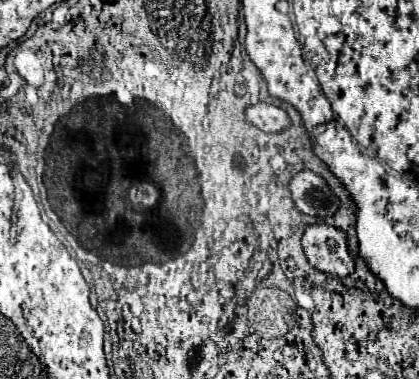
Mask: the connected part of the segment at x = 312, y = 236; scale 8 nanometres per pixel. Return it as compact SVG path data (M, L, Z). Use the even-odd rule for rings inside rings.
M327 224L307 226L303 234L303 250L307 260L325 274L345 278L355 270L355 258L349 252L347 234L339 228Z

